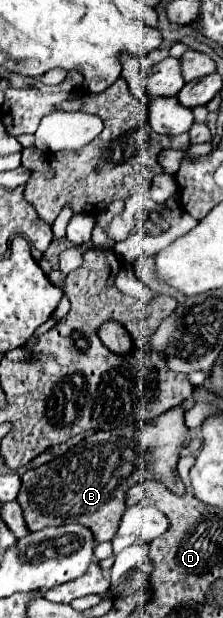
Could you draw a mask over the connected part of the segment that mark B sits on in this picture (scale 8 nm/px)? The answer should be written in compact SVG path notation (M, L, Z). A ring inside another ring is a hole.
M173 408L153 422L131 424L111 432L95 432L71 448L65 456L51 460L21 476L21 492L17 502L23 508L25 524L31 532L45 526L81 524L89 528L95 542L107 542L117 532L125 510L125 492L145 480L159 480L171 492L183 494L183 482L177 476L181 444L189 440L185 412Z

